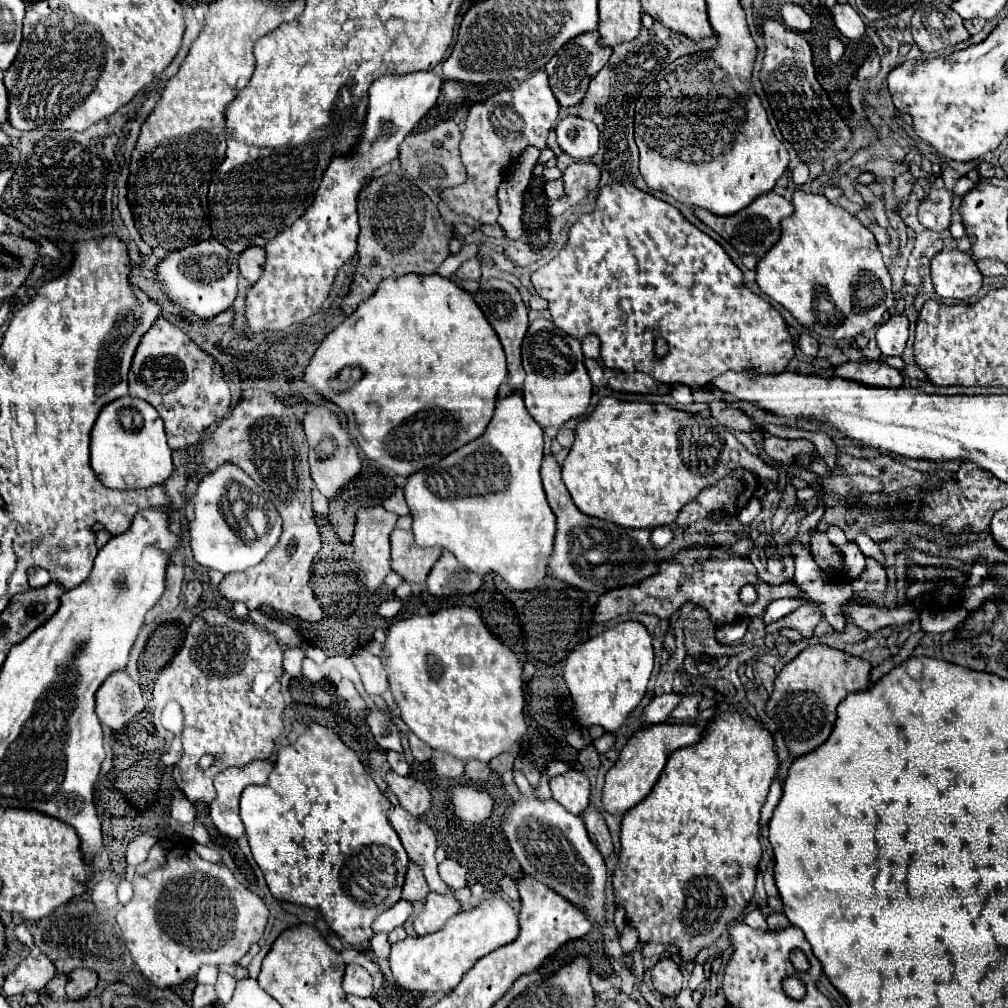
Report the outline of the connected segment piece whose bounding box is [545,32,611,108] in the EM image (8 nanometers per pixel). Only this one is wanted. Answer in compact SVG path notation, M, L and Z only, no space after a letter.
M597 32L579 34L577 38L571 38L565 46L561 46L561 50L557 50L557 54L547 62L545 70L549 74L551 90L553 90L561 108L577 106L583 100L591 78L607 64L609 56L611 56L611 48L599 44L599 34Z

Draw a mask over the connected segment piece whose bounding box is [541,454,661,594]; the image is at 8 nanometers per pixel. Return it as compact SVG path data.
M553 454L545 456L541 478L549 506L557 516L557 534L553 542L553 552L549 556L551 574L579 590L597 592L597 594L605 594L615 588L633 586L657 574L661 560L657 558L657 548L651 544L651 530L649 528L625 530L623 526L581 514L581 510L573 504L559 472L561 468L555 462Z

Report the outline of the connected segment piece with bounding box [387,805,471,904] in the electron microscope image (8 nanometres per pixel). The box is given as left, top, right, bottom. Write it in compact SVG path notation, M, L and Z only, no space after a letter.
M393 806L389 812L387 812L387 818L393 826L393 830L397 832L399 840L403 842L403 848L407 850L409 858L413 862L417 862L423 872L425 872L425 880L429 884L429 888L433 892L441 892L441 894L447 894L447 892L453 892L455 898L459 898L463 904L469 902L471 898L471 890L465 886L463 890L449 890L441 878L439 878L439 872L437 872L437 862L433 858L435 850L437 850L437 840L435 840L435 834L433 830L419 818L411 816L409 812L405 811L401 806Z

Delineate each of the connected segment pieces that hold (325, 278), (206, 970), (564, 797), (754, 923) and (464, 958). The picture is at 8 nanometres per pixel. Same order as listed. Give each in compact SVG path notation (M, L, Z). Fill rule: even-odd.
M429 72L417 76L381 76L369 88L369 114L361 142L349 158L333 158L325 170L325 178L315 194L311 208L293 226L285 228L267 250L267 266L263 278L247 292L247 328L251 334L267 330L285 330L295 322L313 316L327 298L337 270L355 254L359 222L357 198L371 172L399 154L399 144L413 126L435 106L441 92L441 78Z
M203 964L201 970L199 970L199 974L197 974L197 982L199 982L199 984L215 984L217 974L219 974L219 970L217 970L215 966Z
M579 770L551 778L553 798L571 814L581 814L589 804L589 778Z
M753 910L753 912L745 914L743 922L745 922L747 926L755 928L755 930L767 930L767 922L765 922L765 918L761 916L761 912L759 912L759 910Z
M485 898L477 906L457 912L447 920L447 926L427 934L405 938L391 948L391 970L397 986L417 992L451 992L461 976L485 954L513 942L519 936L519 918L515 908L503 898Z

